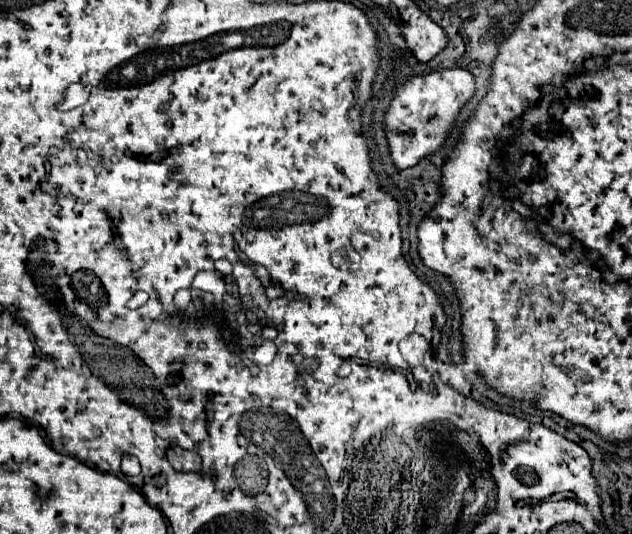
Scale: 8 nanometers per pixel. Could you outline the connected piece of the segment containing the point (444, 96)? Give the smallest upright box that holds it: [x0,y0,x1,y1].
[384,68,474,170]

